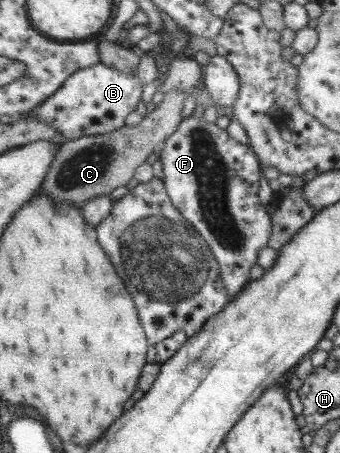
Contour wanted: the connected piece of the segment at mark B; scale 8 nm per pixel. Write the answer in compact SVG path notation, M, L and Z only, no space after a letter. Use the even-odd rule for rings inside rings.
M99 62L72 73L40 106L20 113L18 117L37 117L39 121L51 125L65 142L74 141L81 137L112 133L123 127L129 113L137 109L142 91L137 68L133 75L125 75Z

